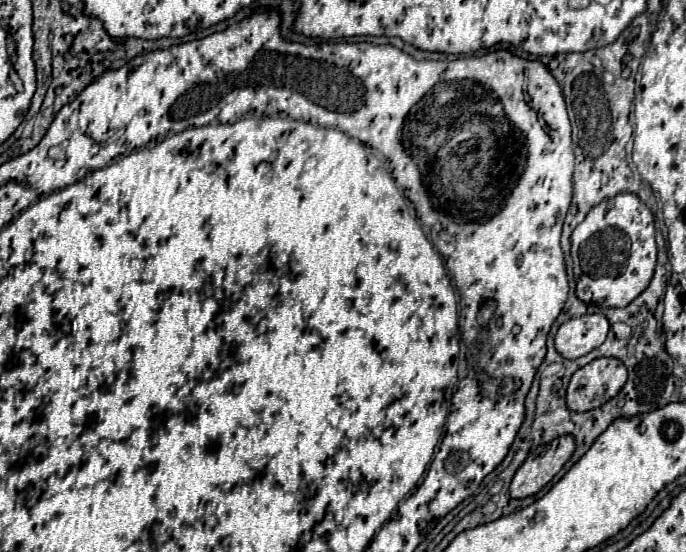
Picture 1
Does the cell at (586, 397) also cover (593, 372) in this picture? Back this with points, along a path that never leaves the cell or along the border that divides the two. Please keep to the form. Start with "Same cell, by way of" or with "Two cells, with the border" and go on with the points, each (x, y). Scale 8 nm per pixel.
Same cell, by way of (594, 385)

